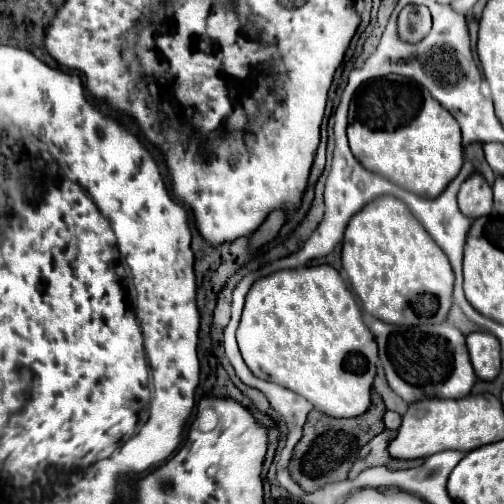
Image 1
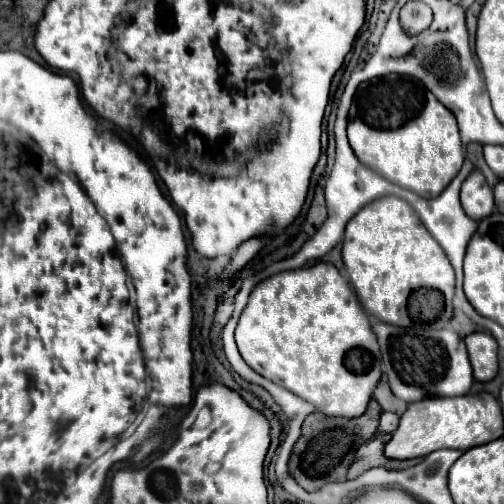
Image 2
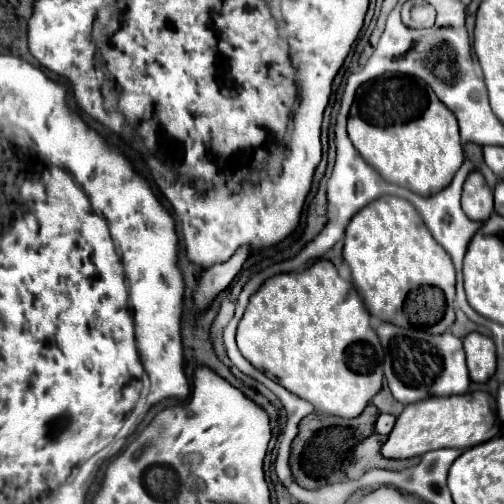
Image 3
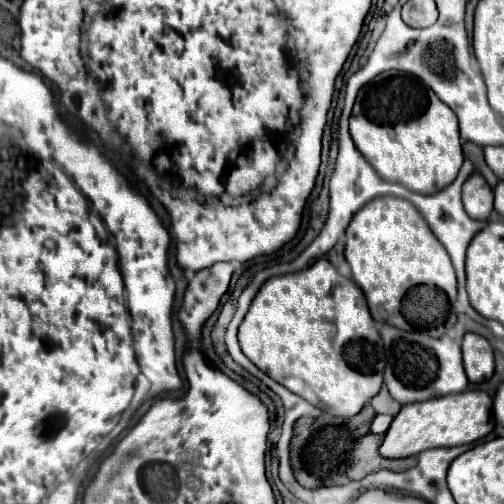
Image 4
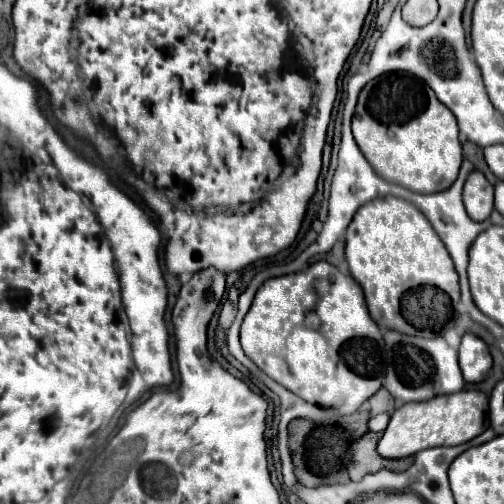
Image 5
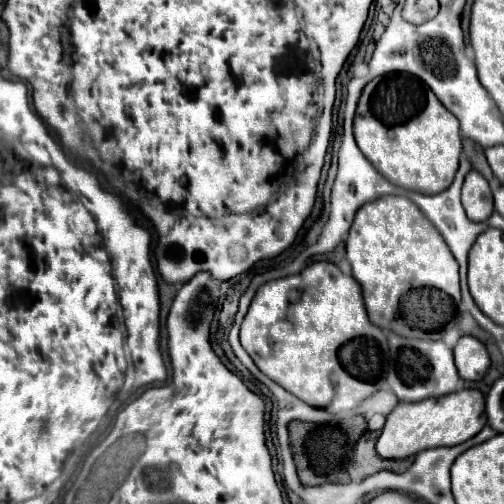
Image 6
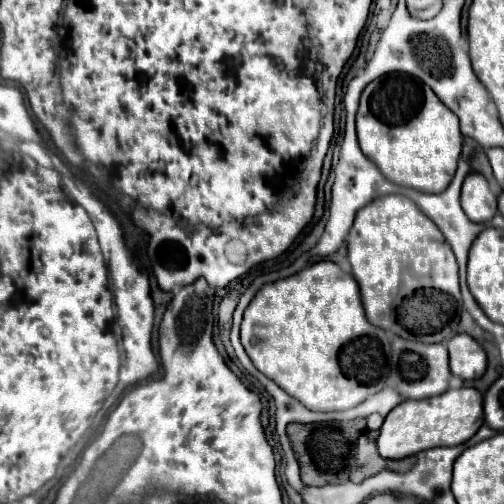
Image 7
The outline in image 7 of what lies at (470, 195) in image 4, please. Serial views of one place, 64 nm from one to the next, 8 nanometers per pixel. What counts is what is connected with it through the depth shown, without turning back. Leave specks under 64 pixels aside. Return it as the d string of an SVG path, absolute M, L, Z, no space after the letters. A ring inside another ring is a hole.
M470 172L464 178L462 184L462 210L464 214L478 224L486 224L494 218L494 214L498 212L498 202L496 202L496 194L490 190L488 180L478 174L478 172Z

